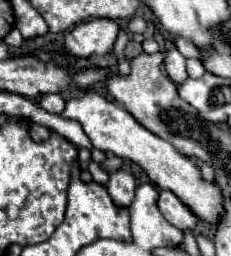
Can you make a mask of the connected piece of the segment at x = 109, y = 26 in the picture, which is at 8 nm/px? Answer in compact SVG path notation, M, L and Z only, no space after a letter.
M91 19L79 23L63 37L63 51L71 57L105 55L113 51L119 25L111 19Z

